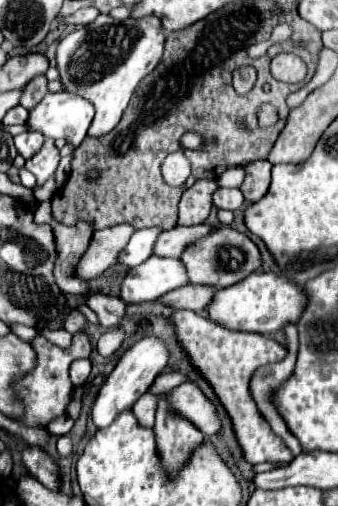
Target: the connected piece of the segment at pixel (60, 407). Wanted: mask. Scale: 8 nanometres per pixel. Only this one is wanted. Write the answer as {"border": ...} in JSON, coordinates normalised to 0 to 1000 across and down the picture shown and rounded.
{"border":[[[231,656],[231,660],[219,660],[207,692],[183,692],[183,688],[160,684],[130,664],[107,664],[107,672],[95,676],[95,688],[112,700],[112,723],[107,723],[107,735],[95,735],[95,743],[77,743],[59,755],[59,775],[71,775],[71,798],[83,798],[83,826],[89,826],[89,830],[65,830],[65,834],[77,842],[95,842],[95,830],[118,830],[118,838],[136,842],[142,830],[183,822],[195,798],[207,794],[207,783],[213,783],[213,755],[201,743],[207,715],[225,708],[260,708],[272,684],[266,684],[260,664],[249,656]]]}

